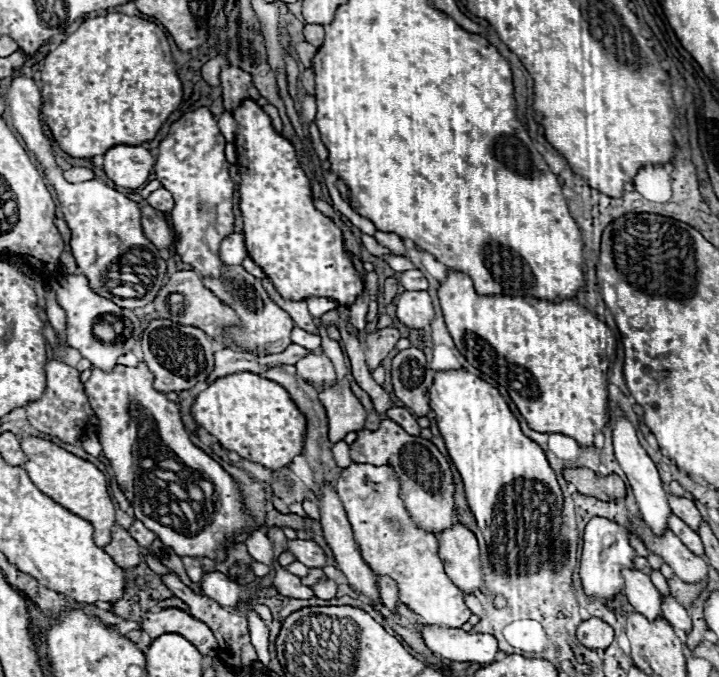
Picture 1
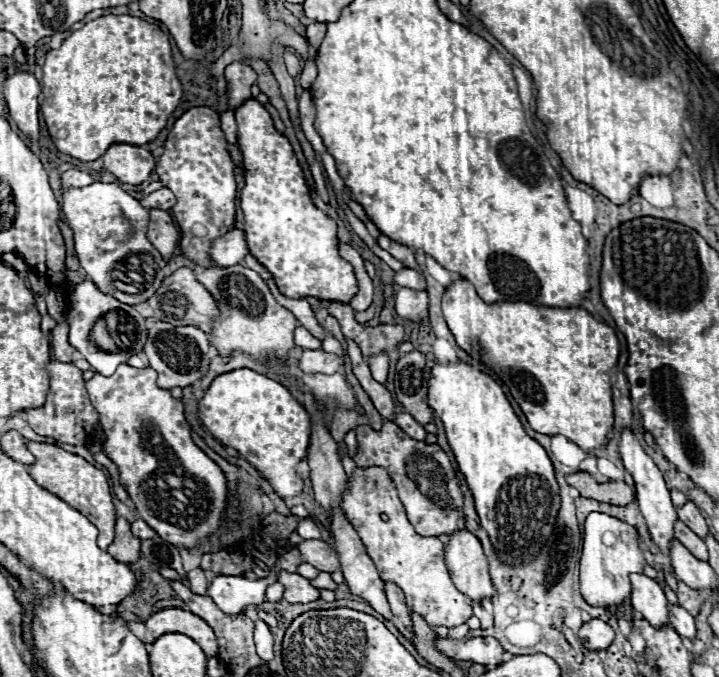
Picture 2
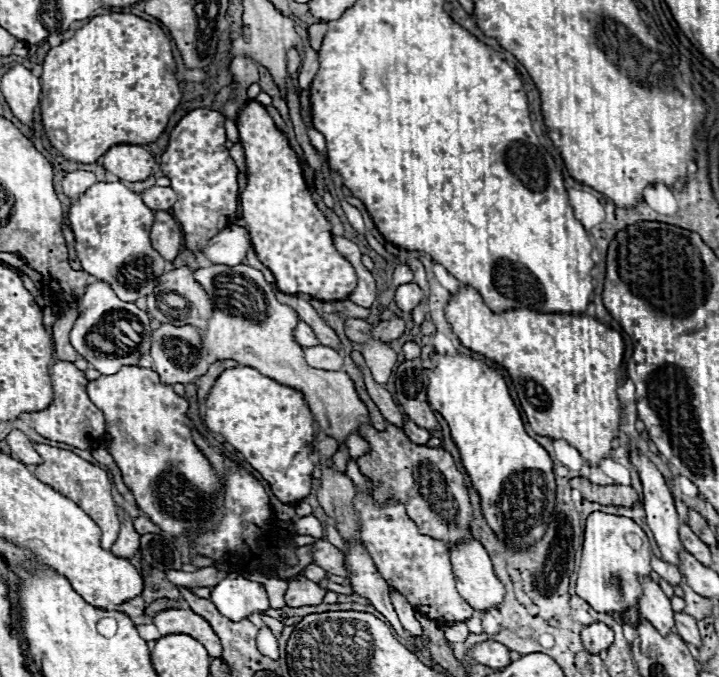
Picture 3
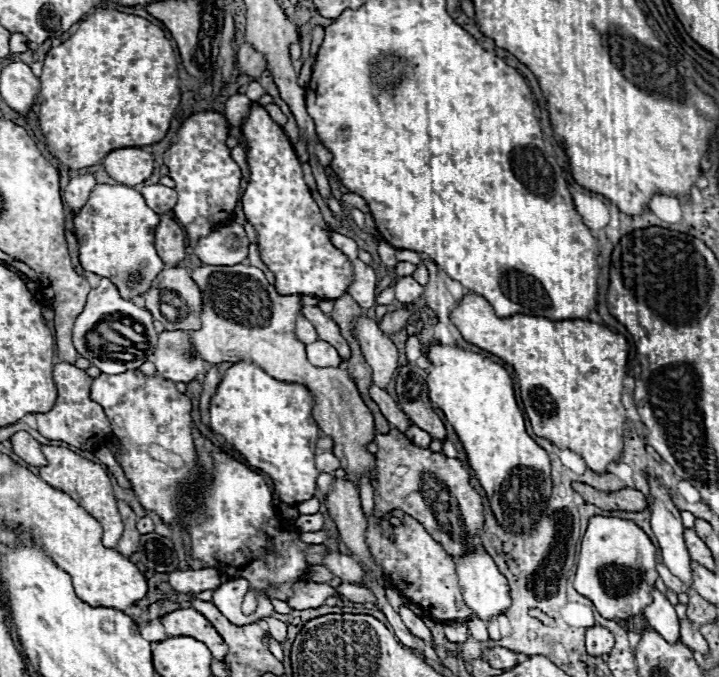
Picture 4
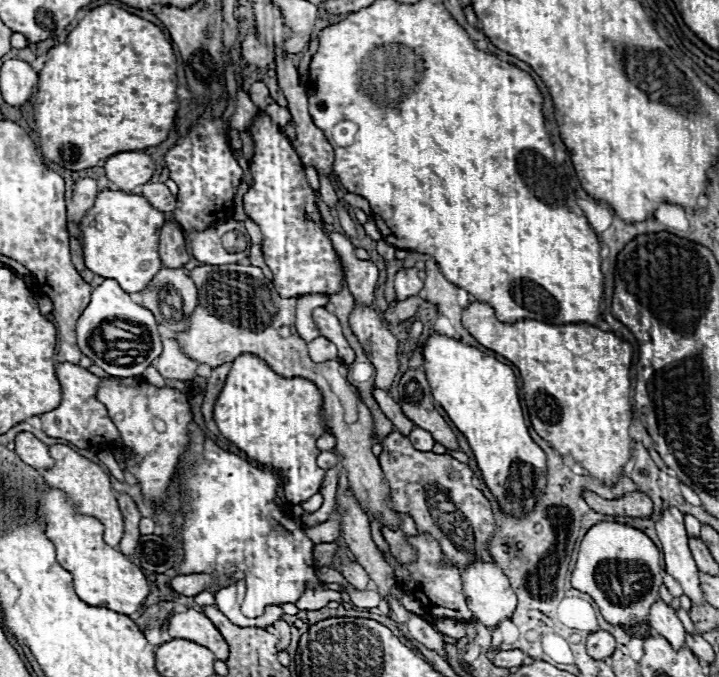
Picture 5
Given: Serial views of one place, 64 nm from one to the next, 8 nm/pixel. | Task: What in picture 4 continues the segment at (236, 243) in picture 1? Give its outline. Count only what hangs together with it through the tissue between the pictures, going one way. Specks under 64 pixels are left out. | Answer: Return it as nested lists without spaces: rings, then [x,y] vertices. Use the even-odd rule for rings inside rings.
[[[236,222],[220,226],[218,230],[210,232],[210,236],[204,236],[198,240],[196,244],[196,256],[210,266],[234,266],[240,264],[244,258],[248,256],[248,236],[244,232],[244,228]],[[228,234],[234,234],[242,240],[242,248],[240,250],[230,250],[224,246],[224,238]]]

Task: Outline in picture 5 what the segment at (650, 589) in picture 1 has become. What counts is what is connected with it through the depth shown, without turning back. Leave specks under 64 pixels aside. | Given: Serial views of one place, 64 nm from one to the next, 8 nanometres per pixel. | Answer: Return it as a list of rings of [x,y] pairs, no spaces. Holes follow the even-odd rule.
[[[658,600],[652,608],[650,608],[650,616],[648,616],[648,624],[652,626],[652,630],[660,636],[664,636],[674,648],[684,648],[686,646],[686,630],[680,622],[680,618],[676,616],[674,608],[666,606],[662,600]]]

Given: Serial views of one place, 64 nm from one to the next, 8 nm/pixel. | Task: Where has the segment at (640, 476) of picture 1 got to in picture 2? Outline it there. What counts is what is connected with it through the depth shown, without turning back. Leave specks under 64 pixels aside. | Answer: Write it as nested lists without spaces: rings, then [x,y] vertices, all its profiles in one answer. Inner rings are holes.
[[[624,430],[620,436],[620,458],[624,462],[624,468],[634,476],[636,482],[636,500],[640,504],[642,516],[646,518],[648,530],[652,534],[652,540],[658,544],[660,552],[670,556],[670,544],[674,540],[674,520],[678,520],[676,508],[670,500],[670,490],[664,484],[662,472],[656,468],[656,464],[652,462],[652,458],[642,450],[642,446],[638,444],[636,436],[630,430]]]

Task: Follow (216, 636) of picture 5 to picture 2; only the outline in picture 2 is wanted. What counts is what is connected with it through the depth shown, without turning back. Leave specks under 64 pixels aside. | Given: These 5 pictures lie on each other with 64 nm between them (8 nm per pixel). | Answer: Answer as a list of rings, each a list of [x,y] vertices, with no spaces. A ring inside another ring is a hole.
[[[166,608],[152,614],[146,620],[146,626],[154,632],[156,638],[162,636],[162,632],[182,632],[190,636],[194,642],[198,642],[208,658],[218,656],[218,642],[212,628],[192,612],[180,608]]]

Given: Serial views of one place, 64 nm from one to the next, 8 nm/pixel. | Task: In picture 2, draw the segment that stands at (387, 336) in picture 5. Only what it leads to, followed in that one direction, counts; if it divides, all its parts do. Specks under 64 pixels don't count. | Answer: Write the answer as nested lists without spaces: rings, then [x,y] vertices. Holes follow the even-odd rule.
[[[378,352],[374,356],[368,356],[366,358],[368,364],[370,364],[370,370],[372,370],[372,376],[376,382],[384,384],[386,382],[386,376],[388,376],[388,368],[390,368],[390,358],[388,358],[388,352]]]

